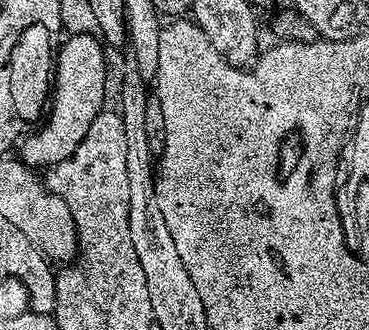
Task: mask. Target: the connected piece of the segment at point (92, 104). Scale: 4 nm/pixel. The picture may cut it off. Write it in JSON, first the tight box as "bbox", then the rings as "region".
{"bbox":[21,33,107,169],"region":[[[71,33],[66,37],[68,39],[60,51],[58,48],[53,63],[53,94],[49,99],[49,110],[41,125],[36,126],[21,143],[21,158],[32,169],[46,169],[65,161],[65,157],[72,155],[81,141],[85,141],[85,133],[89,133],[93,117],[97,117],[97,113],[105,107],[107,63],[103,60],[104,44],[91,33]]]}

